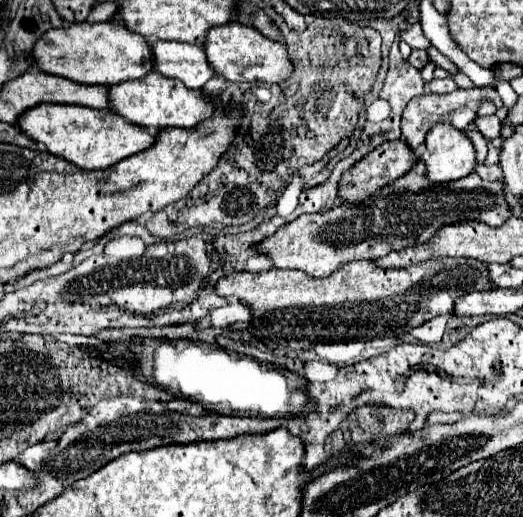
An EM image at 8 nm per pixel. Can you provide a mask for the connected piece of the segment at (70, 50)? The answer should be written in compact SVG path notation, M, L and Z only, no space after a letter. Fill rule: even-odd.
M82 21L62 29L50 29L34 47L34 65L44 73L66 77L70 81L86 85L116 85L122 81L140 79L154 71L150 41L118 21Z

